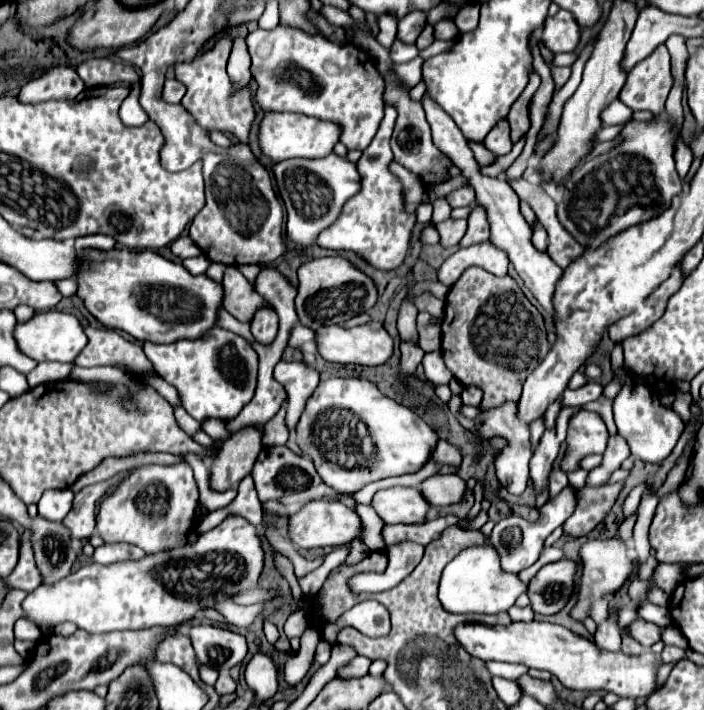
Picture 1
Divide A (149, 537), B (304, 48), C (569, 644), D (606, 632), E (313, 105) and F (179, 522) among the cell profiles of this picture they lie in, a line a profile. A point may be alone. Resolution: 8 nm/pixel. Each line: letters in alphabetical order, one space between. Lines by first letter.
A F
B E
C
D

